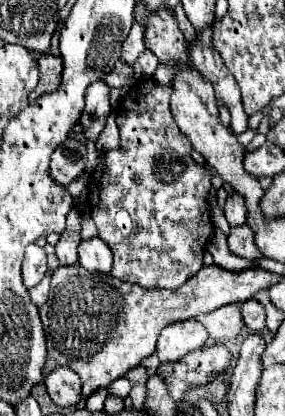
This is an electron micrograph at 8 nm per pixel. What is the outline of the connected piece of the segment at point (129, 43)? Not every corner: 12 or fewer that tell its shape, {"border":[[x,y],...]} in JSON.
{"border":[[133,24],[123,42],[121,60],[129,66],[135,64],[145,50],[143,26]]}

